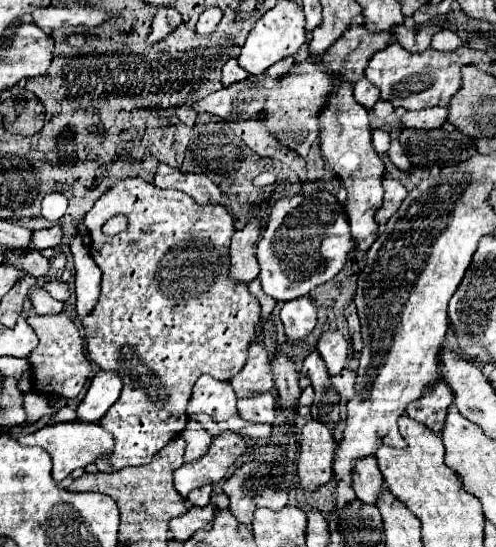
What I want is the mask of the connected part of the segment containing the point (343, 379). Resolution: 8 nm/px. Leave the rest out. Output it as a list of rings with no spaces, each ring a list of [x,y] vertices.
[[[344,368],[338,376],[332,376],[330,382],[332,382],[332,388],[334,388],[342,398],[348,398],[348,400],[354,398],[354,394],[356,394],[356,390],[354,390],[356,372],[354,372],[354,370]]]

